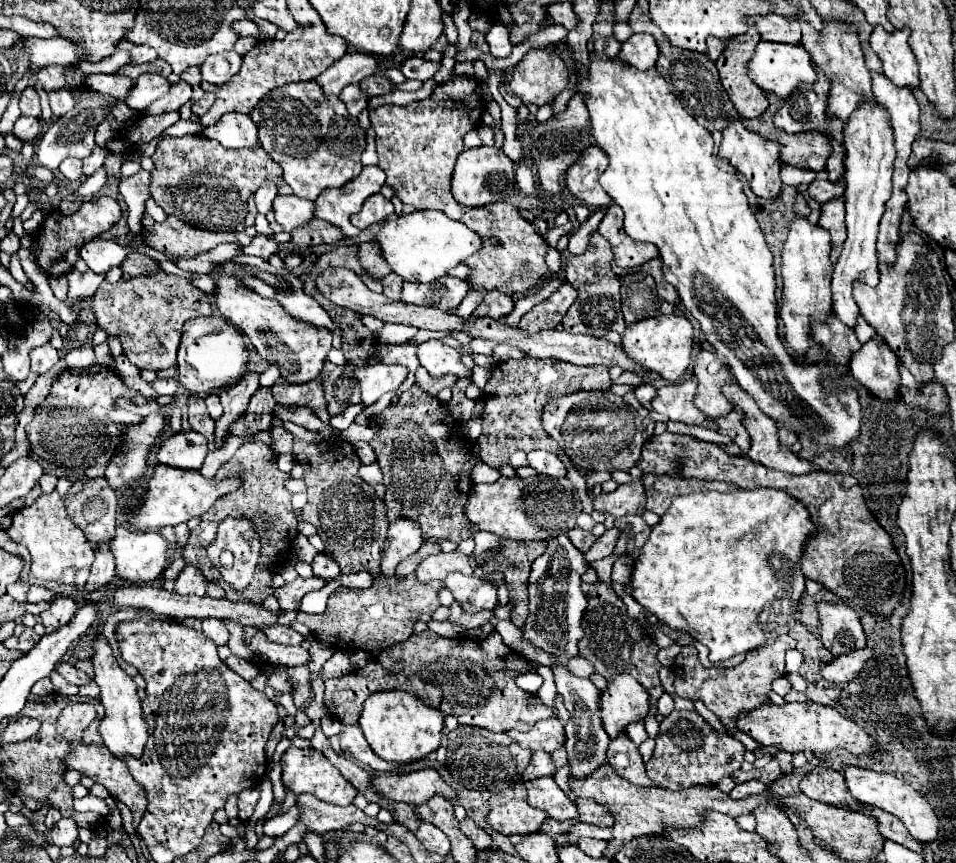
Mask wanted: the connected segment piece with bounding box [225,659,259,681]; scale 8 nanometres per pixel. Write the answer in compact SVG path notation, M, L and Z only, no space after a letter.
M225 659L225 663L231 665L231 669L233 669L235 673L239 673L239 675L241 675L243 679L247 679L247 681L251 681L251 679L255 679L255 677L259 675L259 669L255 669L255 665L251 665L249 661L231 659L231 663L229 663L229 659Z

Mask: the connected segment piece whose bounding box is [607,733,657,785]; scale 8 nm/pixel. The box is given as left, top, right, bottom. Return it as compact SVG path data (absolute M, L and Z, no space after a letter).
M621 733L619 737L611 739L609 751L607 751L607 763L627 781L637 785L657 785L651 783L645 775L645 765L641 761L641 753L637 745L627 737L627 733Z

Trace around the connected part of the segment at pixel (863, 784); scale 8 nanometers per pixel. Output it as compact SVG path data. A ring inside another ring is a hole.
M845 767L845 781L847 781L847 787L851 791L851 795L857 799L857 801L863 801L863 803L869 803L869 805L875 805L895 817L899 817L903 821L903 825L907 827L907 831L921 843L929 843L929 841L935 841L937 835L939 835L939 817L935 815L933 807L927 803L927 799L923 795L919 795L909 783L889 775L889 773L877 773L877 771L867 771L867 769L861 769L861 767Z

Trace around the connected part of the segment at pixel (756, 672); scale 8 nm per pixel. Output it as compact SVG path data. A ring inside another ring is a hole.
M781 635L775 639L771 647L749 651L745 661L735 669L707 669L699 663L695 647L683 647L673 665L673 671L677 675L675 693L685 699L701 699L705 707L719 717L727 731L739 733L741 731L737 727L739 713L751 713L751 709L759 709L759 705L771 703L769 701L769 693L773 691L771 683L777 677L785 675L785 651L793 647L795 639L791 639L789 635Z

